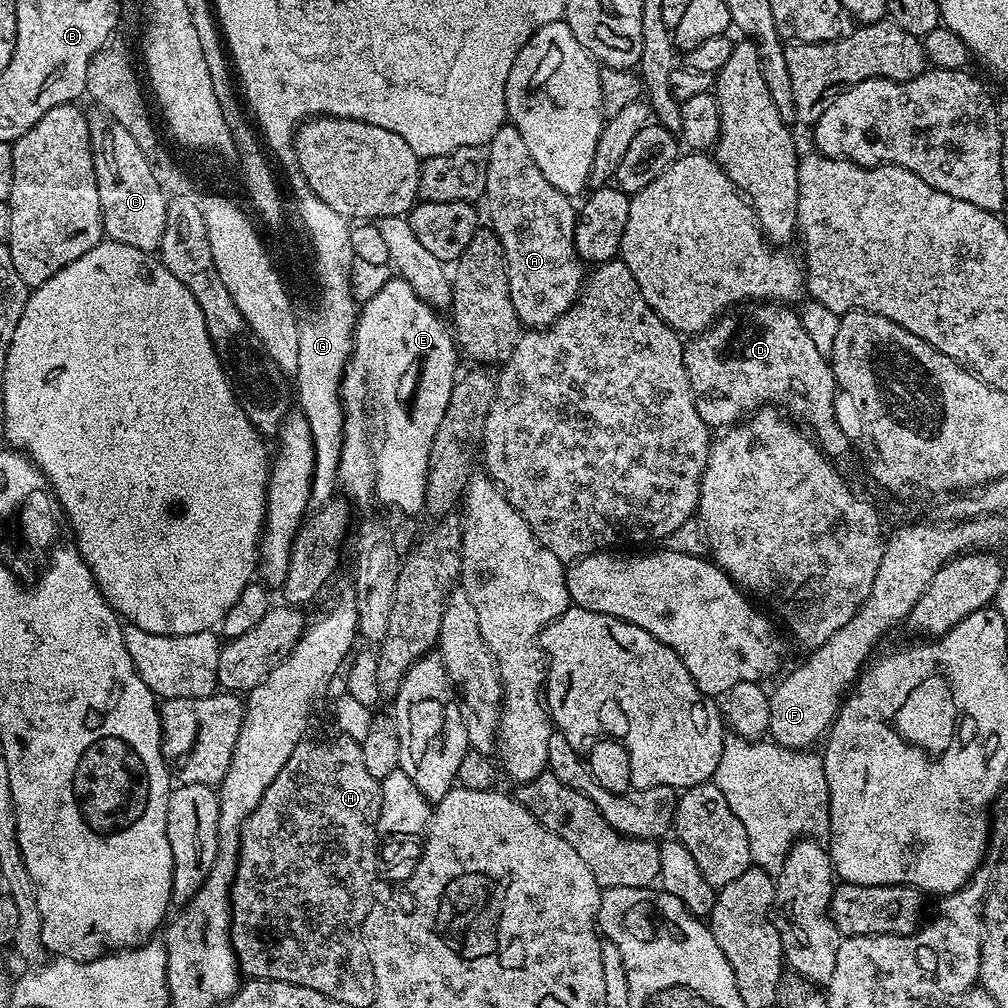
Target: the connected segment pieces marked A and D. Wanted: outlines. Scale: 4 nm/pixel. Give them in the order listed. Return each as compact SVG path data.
M505 122L494 134L486 155L487 223L501 240L510 299L525 329L546 328L576 303L586 279L585 265L574 246L577 209L569 197L542 178L542 170L530 158L526 141L512 123Z
M745 302L705 330L704 333L710 334L710 344L708 340L700 342L704 358L700 362L696 358L696 364L684 364L698 414L709 429L724 430L741 423L746 414L755 412L761 406L779 406L793 421L806 426L807 431L814 434L825 456L844 456L848 452L848 436L836 421L836 376L832 373L829 357L820 353L815 338L804 329L803 322L792 310L789 305L779 302Z

